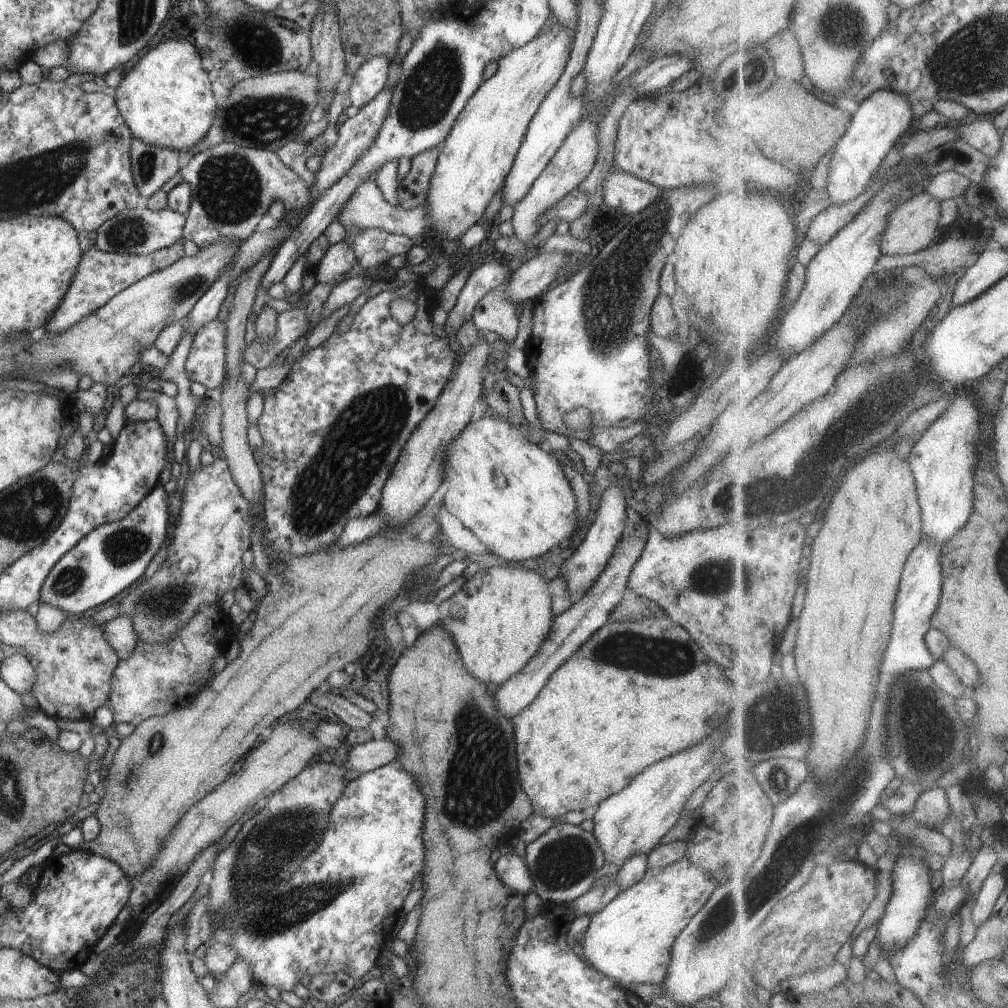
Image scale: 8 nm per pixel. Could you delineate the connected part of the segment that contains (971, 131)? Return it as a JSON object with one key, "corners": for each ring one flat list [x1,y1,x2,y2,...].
{"corners":[[992,117,977,120,969,125,957,125,957,128,962,132,962,140,970,142,974,148,982,150,988,156,999,156,1000,150,1002,150,1003,134,996,129]]}

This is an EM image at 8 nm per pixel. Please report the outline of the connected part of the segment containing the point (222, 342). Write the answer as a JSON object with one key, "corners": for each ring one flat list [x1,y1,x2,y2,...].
{"corners":[[216,319,206,324,194,338,186,362,186,373,191,382,207,388,219,388,225,380,226,326]]}

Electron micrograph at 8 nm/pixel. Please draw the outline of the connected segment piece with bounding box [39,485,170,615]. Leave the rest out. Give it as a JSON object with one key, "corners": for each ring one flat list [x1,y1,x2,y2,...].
{"corners":[[157,485,122,520,108,522,92,530,72,550,68,550,42,584,40,602,56,606,66,614,84,614,120,594,141,578,164,544,169,521,168,492]]}

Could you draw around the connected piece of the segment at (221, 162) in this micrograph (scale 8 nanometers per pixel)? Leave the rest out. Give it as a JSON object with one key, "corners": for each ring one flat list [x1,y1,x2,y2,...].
{"corners":[[224,141,204,152,198,152,184,168,180,168,179,173,190,186,192,194,182,237,186,241,194,242,199,249,208,248,208,244,214,244,216,240,228,240,228,242,247,240,276,200,283,202,284,207,288,209,290,234,292,234,292,230,300,226,300,222,308,216,309,208,313,206,310,190,304,180,294,170,285,166,276,153,265,149,240,147]]}

